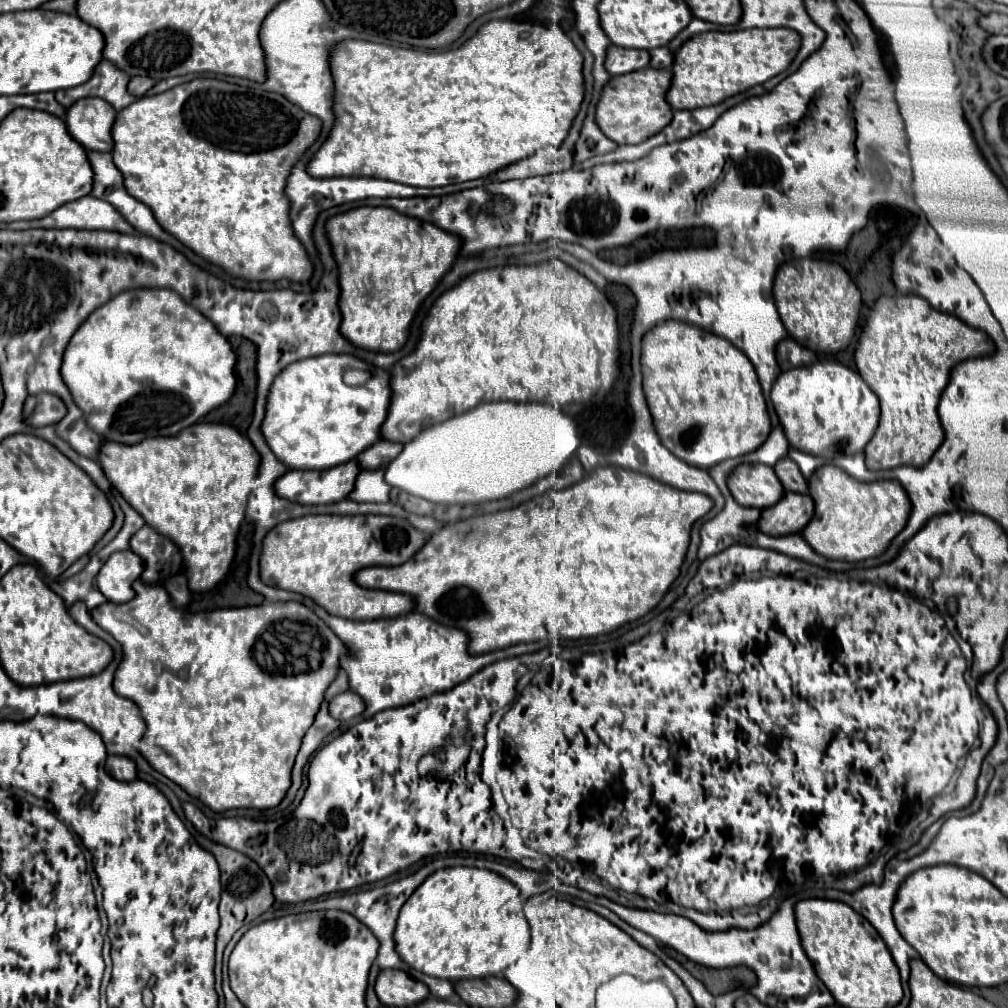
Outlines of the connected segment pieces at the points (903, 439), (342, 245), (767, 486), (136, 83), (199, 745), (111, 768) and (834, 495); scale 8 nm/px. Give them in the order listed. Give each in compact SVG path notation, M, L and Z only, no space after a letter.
M881 296L865 320L855 350L857 372L877 394L881 404L879 426L865 446L867 470L927 464L943 442L937 404L949 382L951 366L993 352L995 344L985 332L967 326L951 314L933 310L927 300L919 296L903 296L901 304L899 298Z
M371 206L353 208L329 218L325 224L325 234L331 244L333 258L339 266L339 310L343 318L339 332L357 348L365 348L371 352L399 350L407 340L409 324L419 304L431 294L441 276L451 268L459 252L459 238L439 230L437 226L431 226L429 222L403 216L393 208Z
M739 464L729 474L727 486L737 504L759 510L777 504L783 496L783 486L779 486L773 468L763 464Z
M131 78L129 84L127 84L127 90L129 94L133 96L143 96L155 82L151 78Z
M143 580L133 582L135 598L129 600L127 604L111 604L105 602L91 610L91 618L105 630L109 632L123 648L123 660L115 672L113 680L113 690L129 698L141 708L143 722L145 722L145 734L137 742L137 750L143 754L143 758L163 776L179 784L189 796L197 798L205 806L209 806L213 812L223 812L231 808L275 808L287 788L291 786L291 768L295 762L295 754L301 746L301 738L307 732L307 728L313 724L313 718L323 702L323 692L327 686L333 682L337 670L339 670L339 656L345 654L343 642L331 634L331 630L325 626L321 618L317 618L309 608L305 608L299 602L275 602L275 604L261 604L261 606L245 606L245 608L221 608L221 610L211 610L211 612L181 612L171 606L167 592L159 584L145 584Z
M107 758L107 772L119 782L133 782L137 778L135 762L127 758Z
M823 464L809 478L809 496L815 502L815 514L801 530L813 550L831 560L859 562L879 556L907 522L911 502L901 484L895 480L857 482L841 468Z

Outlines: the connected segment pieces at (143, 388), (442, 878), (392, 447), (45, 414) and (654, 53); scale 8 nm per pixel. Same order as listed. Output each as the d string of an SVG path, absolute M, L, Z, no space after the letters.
M167 288L125 290L87 316L69 340L61 376L91 430L109 442L137 444L153 436L175 436L235 392L235 354L225 336Z
M457 866L443 868L425 878L425 882L403 904L395 928L395 944L399 956L415 970L435 978L463 980L495 976L521 958L529 946L529 924L523 916L523 900L515 884L497 872Z
M379 440L373 446L369 446L367 450L363 450L359 454L359 458L355 458L355 460L361 470L379 470L379 468L387 466L399 454L401 448L403 448L401 444Z
M37 394L25 400L23 418L29 426L49 426L65 414L65 404L51 394Z
M665 46L651 50L649 56L651 56L649 66L655 68L655 70L663 70L663 68L669 68L673 64L673 52L669 48L665 48Z

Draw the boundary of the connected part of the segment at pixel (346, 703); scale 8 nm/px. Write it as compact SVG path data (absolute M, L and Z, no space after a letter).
M347 690L343 694L337 694L329 702L329 714L335 720L351 720L351 718L357 718L363 710L365 710L363 700L359 696L355 696L351 690Z

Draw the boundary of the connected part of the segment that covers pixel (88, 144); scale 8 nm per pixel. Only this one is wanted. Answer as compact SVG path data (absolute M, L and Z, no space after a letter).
M83 98L67 108L65 124L75 142L85 150L111 152L111 126L115 120L115 110L101 98Z

